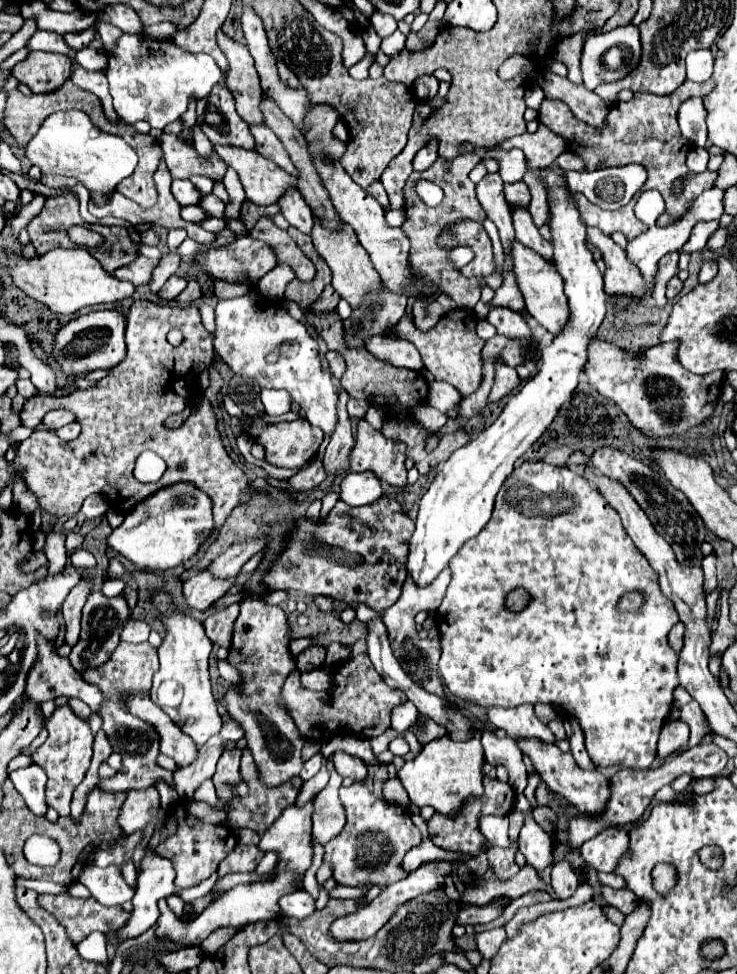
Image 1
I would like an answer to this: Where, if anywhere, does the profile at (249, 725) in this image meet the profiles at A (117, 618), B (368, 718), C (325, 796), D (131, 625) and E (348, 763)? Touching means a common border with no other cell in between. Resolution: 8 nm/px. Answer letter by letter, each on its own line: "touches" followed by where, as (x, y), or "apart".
A: apart
B: touches (287, 707)
C: apart
D: apart
E: apart

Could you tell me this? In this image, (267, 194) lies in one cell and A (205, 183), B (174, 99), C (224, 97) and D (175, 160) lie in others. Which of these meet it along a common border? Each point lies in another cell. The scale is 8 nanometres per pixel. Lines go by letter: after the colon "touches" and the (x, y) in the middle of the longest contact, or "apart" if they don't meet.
A: apart
B: apart
C: touches (235, 146)
D: touches (221, 159)

